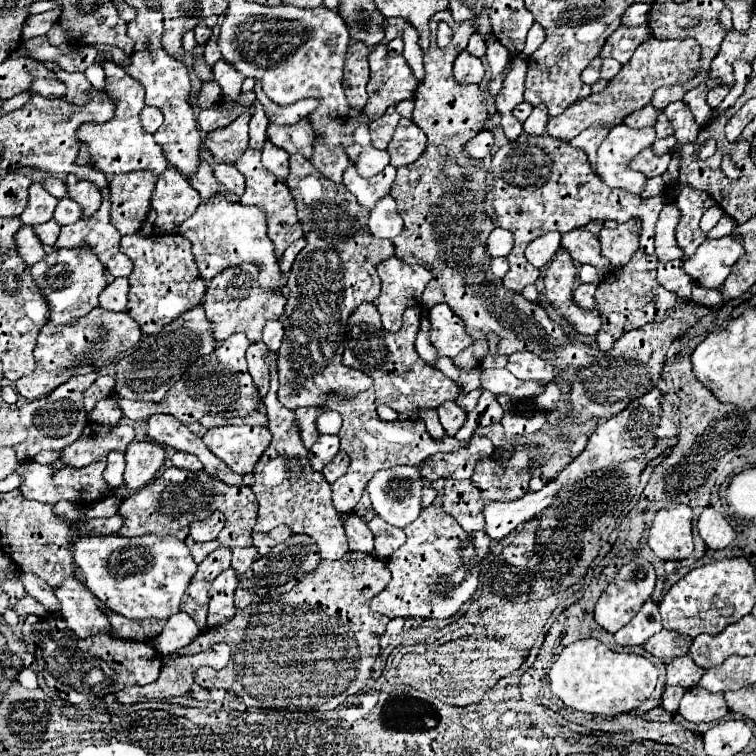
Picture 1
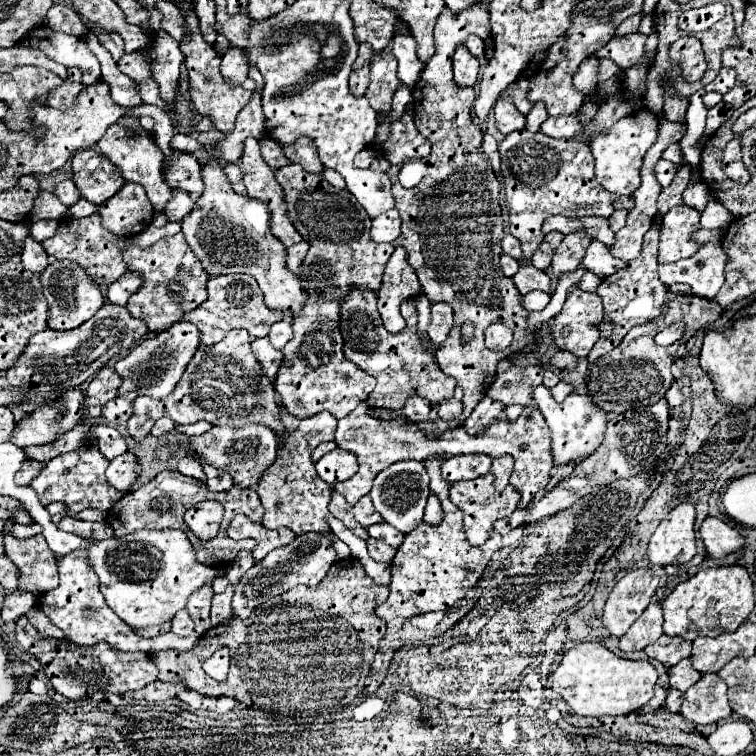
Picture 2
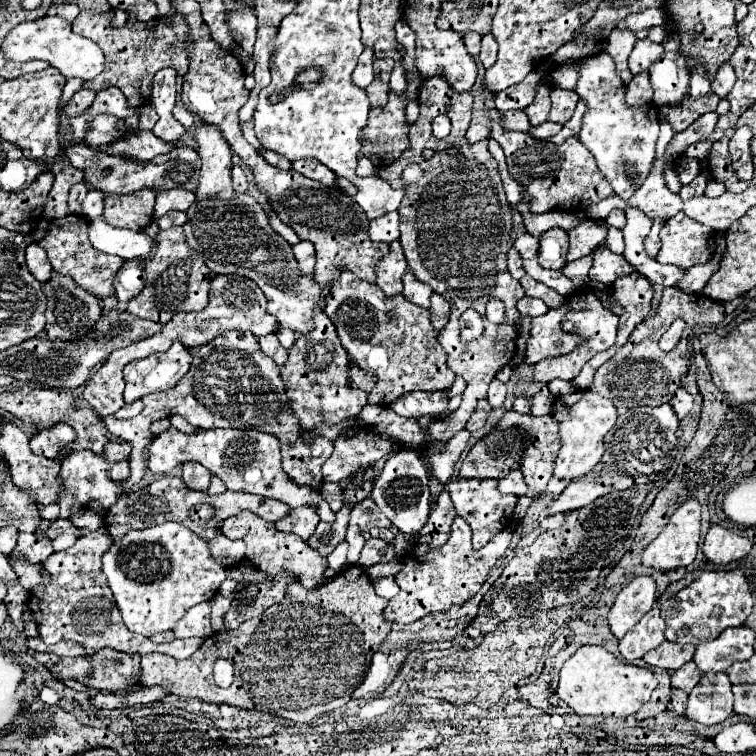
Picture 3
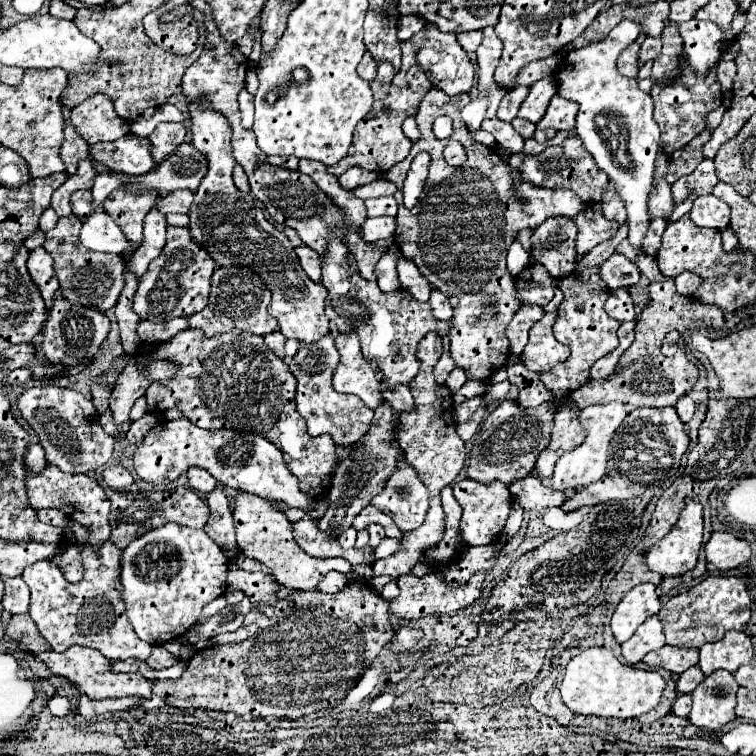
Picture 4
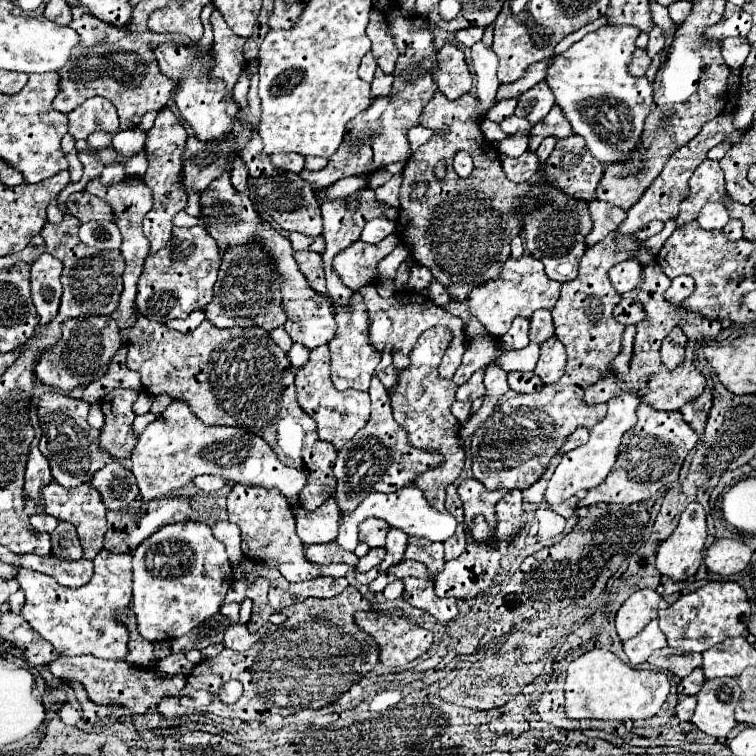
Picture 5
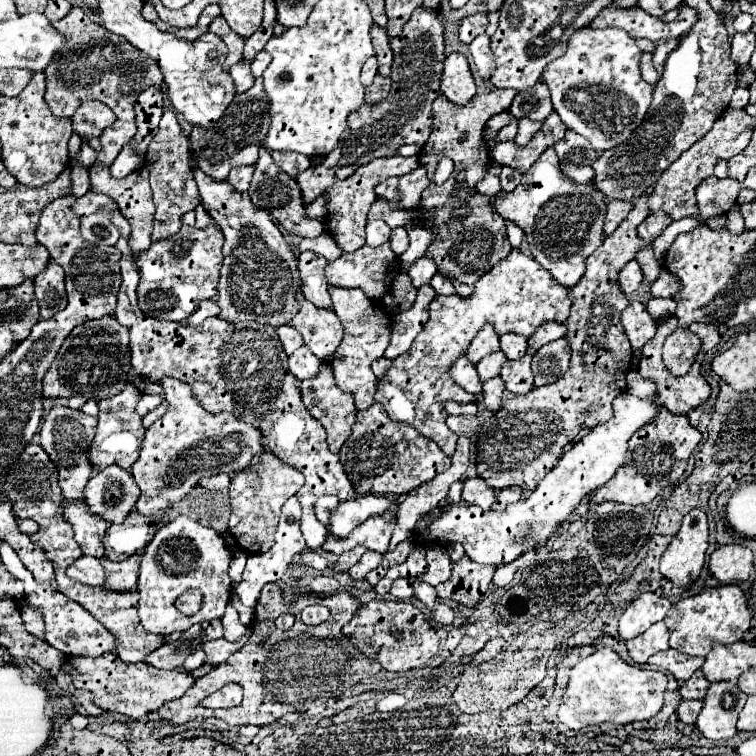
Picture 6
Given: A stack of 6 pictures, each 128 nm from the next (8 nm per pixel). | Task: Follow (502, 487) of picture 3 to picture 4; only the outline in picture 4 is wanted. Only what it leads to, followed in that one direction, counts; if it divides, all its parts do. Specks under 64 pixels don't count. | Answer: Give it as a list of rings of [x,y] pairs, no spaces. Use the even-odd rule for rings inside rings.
[[[526,476],[522,480],[516,480],[508,488],[514,502],[518,502],[526,510],[542,510],[550,506],[560,506],[566,498],[564,492],[544,486],[536,476]]]

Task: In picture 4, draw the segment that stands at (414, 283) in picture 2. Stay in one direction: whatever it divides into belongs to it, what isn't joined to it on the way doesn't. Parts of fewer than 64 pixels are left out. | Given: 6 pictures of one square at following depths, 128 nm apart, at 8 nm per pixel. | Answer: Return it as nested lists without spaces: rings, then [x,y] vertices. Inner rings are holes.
[[[396,244],[388,246],[386,254],[380,258],[380,262],[376,264],[376,282],[384,292],[392,292],[400,288],[400,280],[398,280],[398,272],[396,272],[396,264],[400,260],[400,250]]]

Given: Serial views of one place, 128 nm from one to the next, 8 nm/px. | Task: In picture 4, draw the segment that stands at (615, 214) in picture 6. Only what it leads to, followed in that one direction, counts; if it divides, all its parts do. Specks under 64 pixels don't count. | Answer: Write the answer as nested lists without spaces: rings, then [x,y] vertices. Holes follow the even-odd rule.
[[[584,210],[574,218],[576,226],[578,226],[578,238],[576,238],[576,252],[582,256],[586,252],[590,252],[596,244],[608,240],[618,228],[620,224],[606,220],[600,212],[592,212],[592,210]]]

